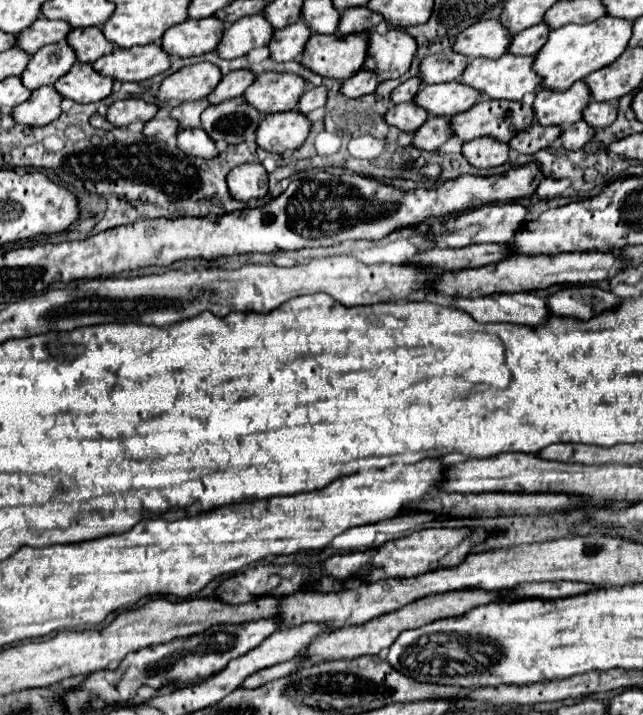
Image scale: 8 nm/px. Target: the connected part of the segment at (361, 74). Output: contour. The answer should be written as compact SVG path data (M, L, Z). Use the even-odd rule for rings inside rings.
M359 70L355 76L341 82L339 92L347 98L361 98L365 94L373 94L377 84L379 84L379 76L373 76L373 72L367 70Z

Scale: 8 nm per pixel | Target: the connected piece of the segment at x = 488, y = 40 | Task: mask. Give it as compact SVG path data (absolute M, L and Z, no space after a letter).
M481 20L465 28L453 42L453 52L467 58L499 58L507 52L511 38L497 20Z

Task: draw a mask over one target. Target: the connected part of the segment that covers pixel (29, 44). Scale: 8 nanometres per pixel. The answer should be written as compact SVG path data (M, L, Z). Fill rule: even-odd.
M41 16L23 34L17 36L15 46L33 56L45 44L55 44L55 42L65 40L69 30L71 28L67 28L67 24L59 24L59 20L57 22L55 20L43 20L43 16Z

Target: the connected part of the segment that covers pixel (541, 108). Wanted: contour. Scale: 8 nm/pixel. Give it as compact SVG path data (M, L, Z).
M583 80L567 88L567 92L539 90L533 102L535 122L543 126L563 126L581 120L583 108L589 104L591 94Z

